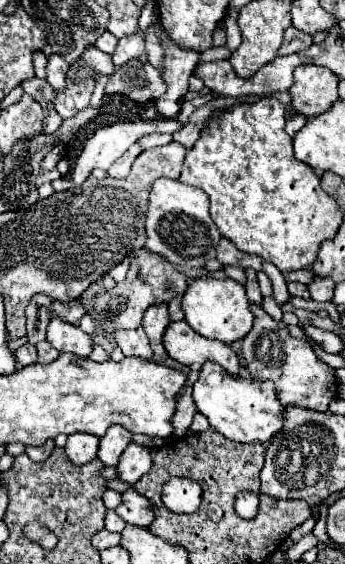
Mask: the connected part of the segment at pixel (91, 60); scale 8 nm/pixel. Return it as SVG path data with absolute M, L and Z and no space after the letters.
M88 46L82 52L82 58L74 60L68 68L66 90L56 92L54 110L62 118L72 118L76 112L88 108L90 96L94 92L96 80L100 76L108 76L116 70L112 56L98 50L96 46Z

